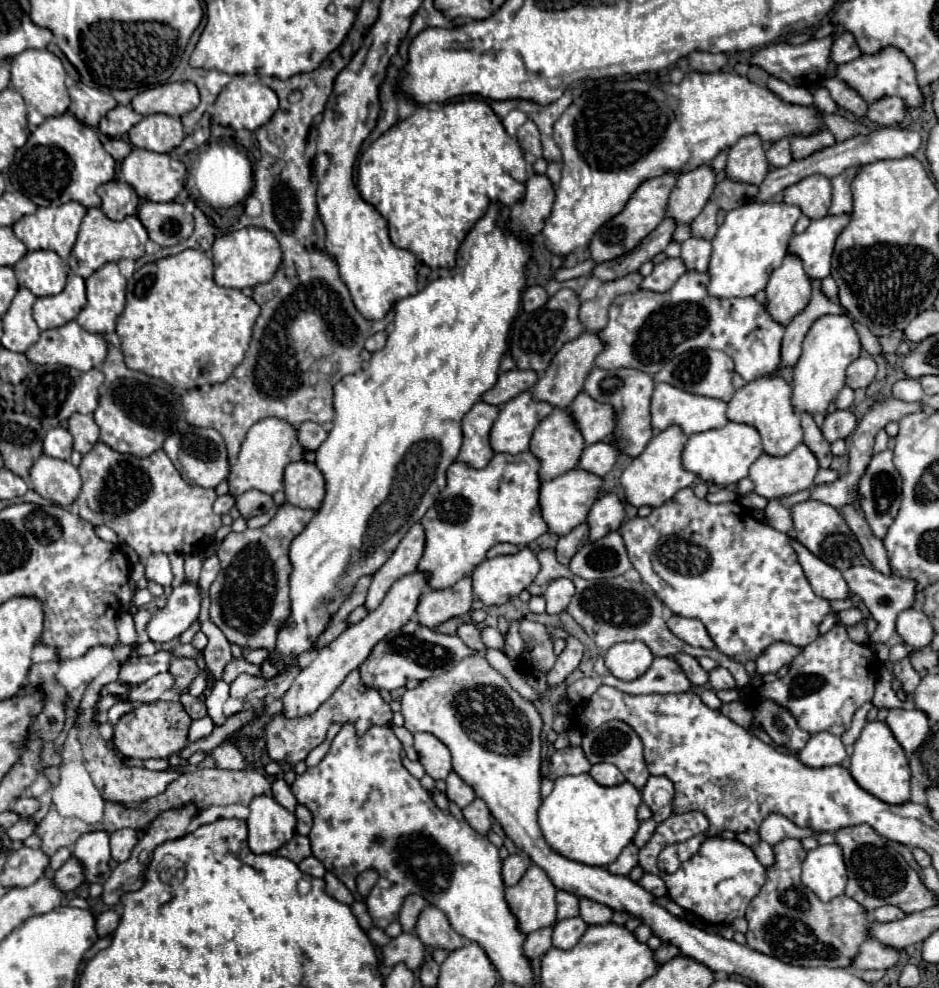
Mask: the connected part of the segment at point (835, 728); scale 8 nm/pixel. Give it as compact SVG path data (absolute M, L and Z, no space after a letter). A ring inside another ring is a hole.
M836 623L828 633L820 635L814 643L800 651L786 677L764 683L752 697L766 697L784 705L798 719L798 725L804 731L812 731L812 735L828 731L840 737L850 729L856 709L866 701L872 701L878 669L880 661L876 653L868 645L854 643L846 633L846 625Z

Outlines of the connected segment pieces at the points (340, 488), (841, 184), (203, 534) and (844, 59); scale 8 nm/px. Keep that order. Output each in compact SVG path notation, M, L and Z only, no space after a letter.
M492 201L492 205L488 207L486 215L474 225L474 229L462 241L462 245L458 249L458 255L456 255L456 265L454 265L454 269L450 269L450 275L448 277L440 277L440 279L428 283L416 295L400 299L394 305L394 313L396 313L396 317L394 317L394 331L388 335L386 345L380 351L372 353L372 359L370 359L370 363L368 363L368 367L364 371L346 375L346 377L342 377L336 383L336 387L334 387L334 411L336 411L334 427L328 433L328 439L316 451L316 465L324 473L324 479L326 479L326 497L324 497L322 507L314 515L314 519L308 523L308 527L290 545L290 561L292 561L292 567L294 567L294 571L290 575L290 603L292 603L290 611L292 613L290 613L286 625L278 631L278 645L272 651L272 659L276 661L276 665L264 663L262 665L262 677L274 677L278 671L284 669L284 663L286 663L288 657L300 657L302 653L306 653L306 651L310 651L314 647L316 637L326 629L328 619L338 611L338 607L350 595L354 583L360 577L376 573L382 567L382 563L394 553L396 545L402 541L402 537L408 533L408 529L416 521L422 519L422 515L434 503L438 493L446 487L446 471L448 471L450 463L456 461L460 445L462 445L462 417L498 381L500 361L502 361L502 355L506 353L506 335L510 331L510 323L518 315L520 301L522 301L522 291L526 289L526 267L532 261L532 245L530 243L518 243L518 239L510 239L510 235L506 235L506 231L502 231L502 227L506 227L504 225L506 219L508 217L504 215L502 205L498 201Z
M850 167L846 171L842 171L840 175L832 177L832 207L830 207L830 215L838 215L838 213L850 213L852 211L852 191L850 191L850 183L852 179L858 175L862 167Z
M98 441L82 457L78 471L82 475L82 491L76 499L76 505L80 507L80 517L92 525L106 525L116 531L120 541L130 545L142 559L152 553L202 553L214 541L216 531L222 527L220 515L216 515L212 509L214 501L218 499L216 489L204 489L184 481L162 449L154 451L154 455L148 457L134 457L118 453Z
M844 31L844 33L840 33L840 35L834 37L830 57L832 57L832 61L834 61L836 65L854 61L858 55L860 55L860 51L858 51L858 43L856 43L854 35L850 35L848 31Z

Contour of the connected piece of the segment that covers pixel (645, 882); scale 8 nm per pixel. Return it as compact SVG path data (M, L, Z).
M644 873L644 877L638 881L640 887L644 887L646 891L650 891L652 895L666 895L666 885L658 875L652 873Z

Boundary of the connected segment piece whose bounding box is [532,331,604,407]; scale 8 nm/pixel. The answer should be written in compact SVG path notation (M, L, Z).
M586 331L578 339L564 343L562 349L554 355L546 373L532 387L532 397L536 401L546 401L552 407L568 407L574 401L574 397L582 391L582 383L584 383L586 375L590 373L590 369L594 367L594 359L602 353L602 349L604 349L604 343L602 343L600 335L592 333L592 331Z

